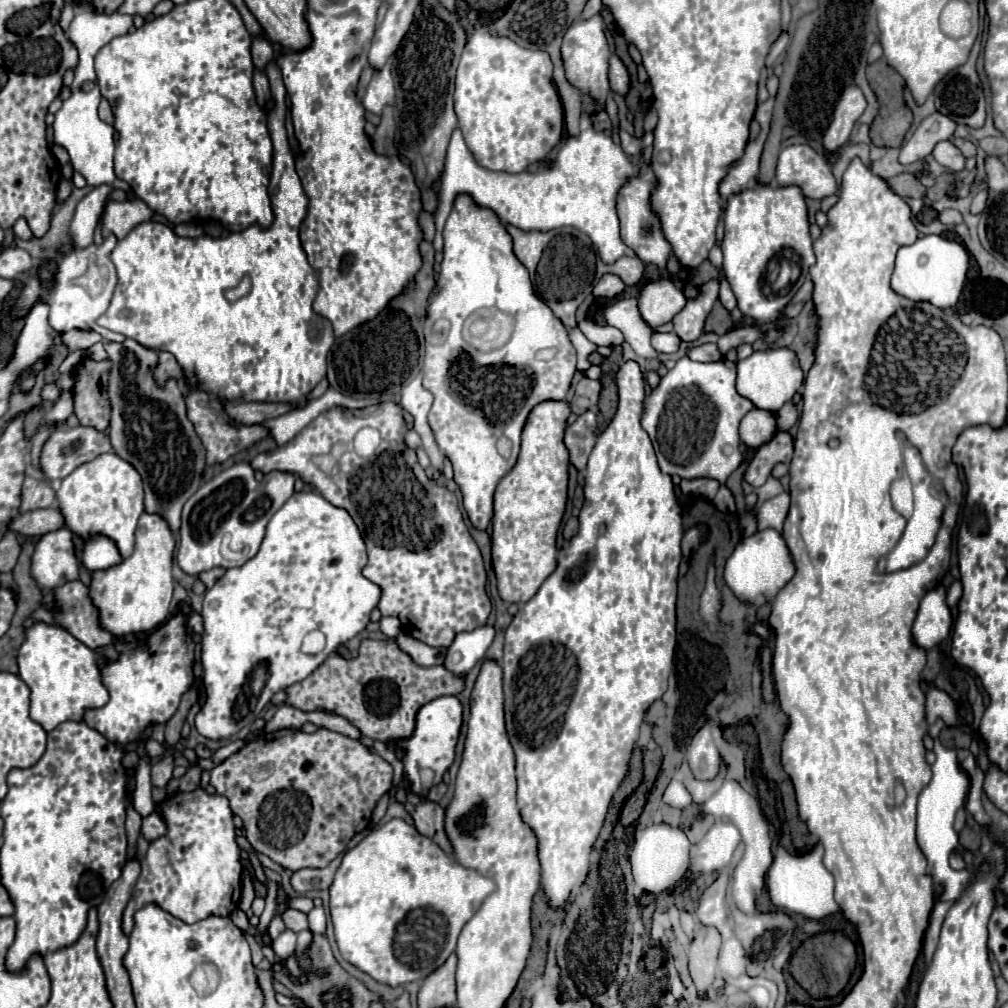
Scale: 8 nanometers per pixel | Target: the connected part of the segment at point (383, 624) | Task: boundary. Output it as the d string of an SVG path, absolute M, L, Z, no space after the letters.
M386 616L380 620L380 630L382 634L386 634L388 638L396 638L400 632L400 620L394 616Z

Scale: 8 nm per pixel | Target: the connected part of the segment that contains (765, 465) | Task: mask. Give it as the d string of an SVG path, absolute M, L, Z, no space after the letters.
M776 432L770 442L766 442L764 446L758 448L754 460L750 462L750 466L744 474L744 480L748 484L752 484L754 488L762 486L768 480L774 464L778 464L778 462L790 464L792 452L794 452L792 436L788 432Z

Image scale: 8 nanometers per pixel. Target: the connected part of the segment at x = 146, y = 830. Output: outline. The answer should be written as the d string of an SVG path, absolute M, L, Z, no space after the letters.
M152 812L148 818L142 820L142 836L148 840L148 842L154 842L156 838L164 836L164 818L160 818L160 812Z

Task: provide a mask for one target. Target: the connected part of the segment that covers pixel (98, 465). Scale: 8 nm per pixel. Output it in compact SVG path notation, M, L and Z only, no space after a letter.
M114 452L100 454L64 478L56 498L60 502L60 512L74 534L80 538L88 538L88 534L108 534L108 538L120 546L124 558L132 554L136 522L144 512L144 490L142 478L130 462L122 460Z

